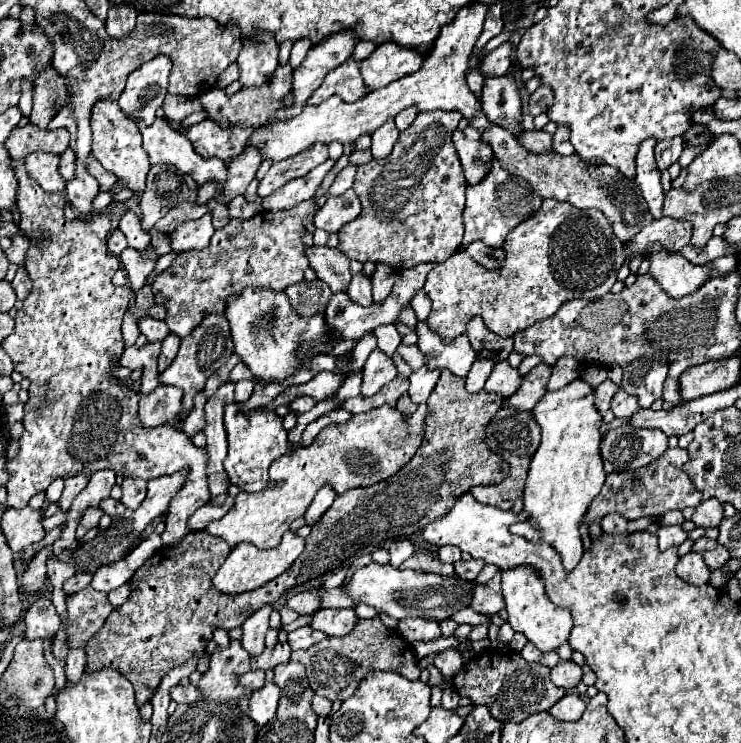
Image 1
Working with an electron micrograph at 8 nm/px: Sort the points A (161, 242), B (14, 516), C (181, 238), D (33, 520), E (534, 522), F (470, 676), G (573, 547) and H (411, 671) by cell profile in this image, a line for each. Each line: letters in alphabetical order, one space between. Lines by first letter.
A
B D
C
E G
F
H

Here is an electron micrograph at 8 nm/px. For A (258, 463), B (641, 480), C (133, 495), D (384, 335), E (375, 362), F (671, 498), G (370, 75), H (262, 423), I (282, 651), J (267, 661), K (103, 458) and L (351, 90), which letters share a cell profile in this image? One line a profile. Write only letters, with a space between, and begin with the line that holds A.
A H
B F
C
D
E
G
I J
K
L

